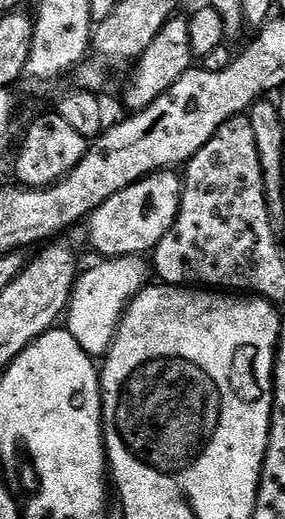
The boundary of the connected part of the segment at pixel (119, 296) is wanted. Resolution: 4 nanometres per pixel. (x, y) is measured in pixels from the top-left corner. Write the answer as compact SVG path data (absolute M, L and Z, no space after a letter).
M125 255L119 259L98 262L102 263L96 264L91 271L83 270L75 279L68 308L68 329L92 357L105 356L110 350L126 308L152 279L151 264L141 255Z

